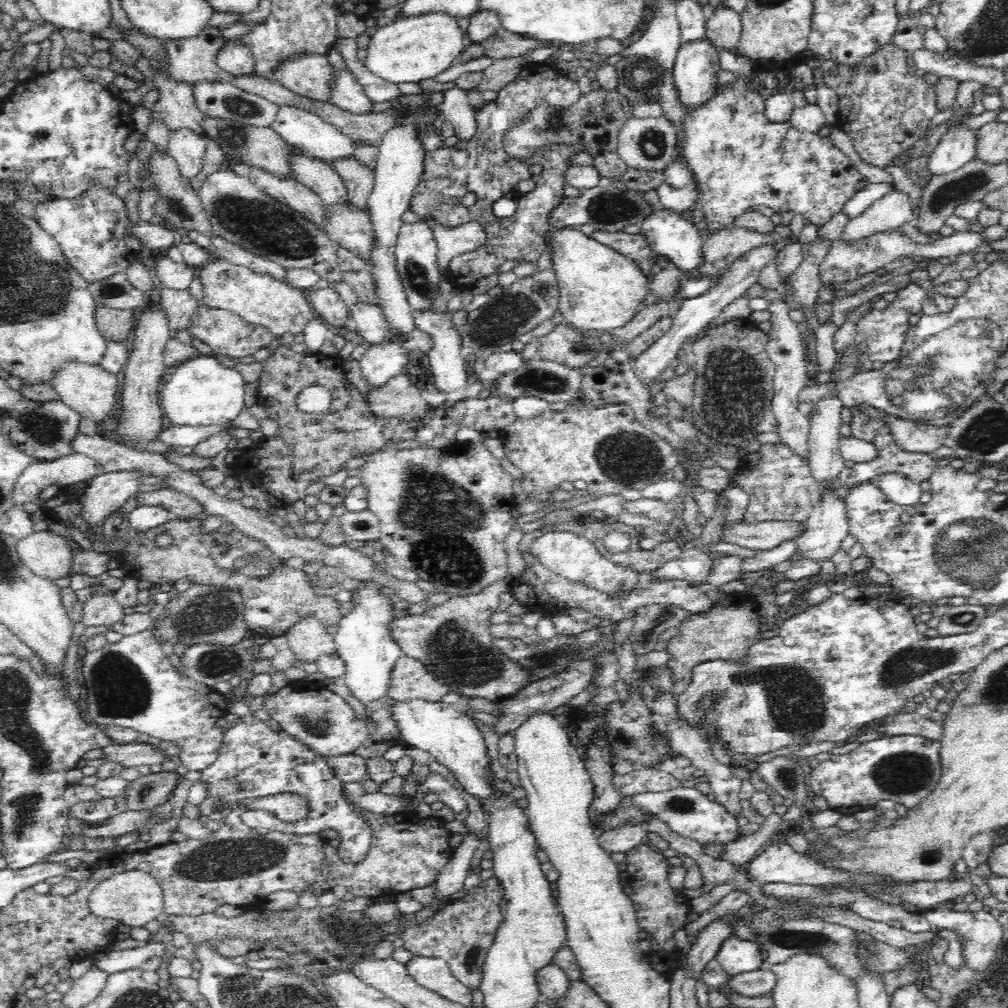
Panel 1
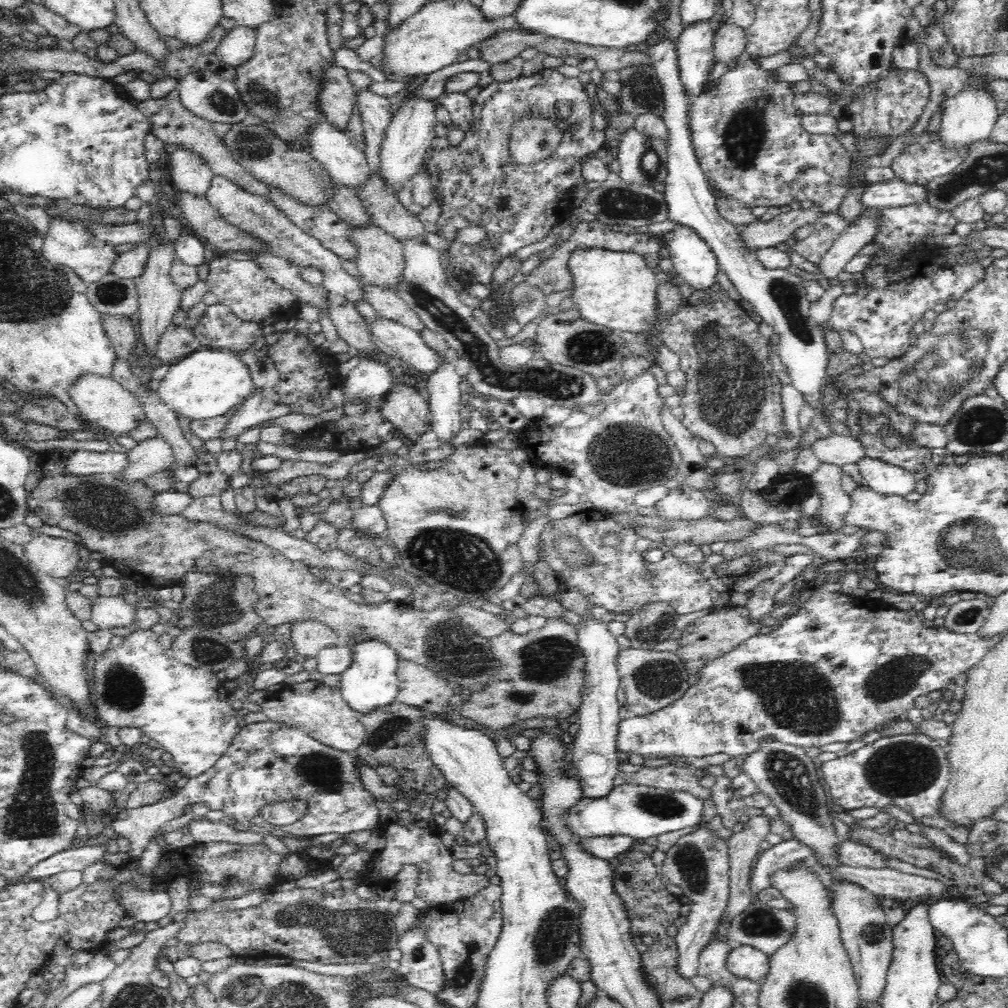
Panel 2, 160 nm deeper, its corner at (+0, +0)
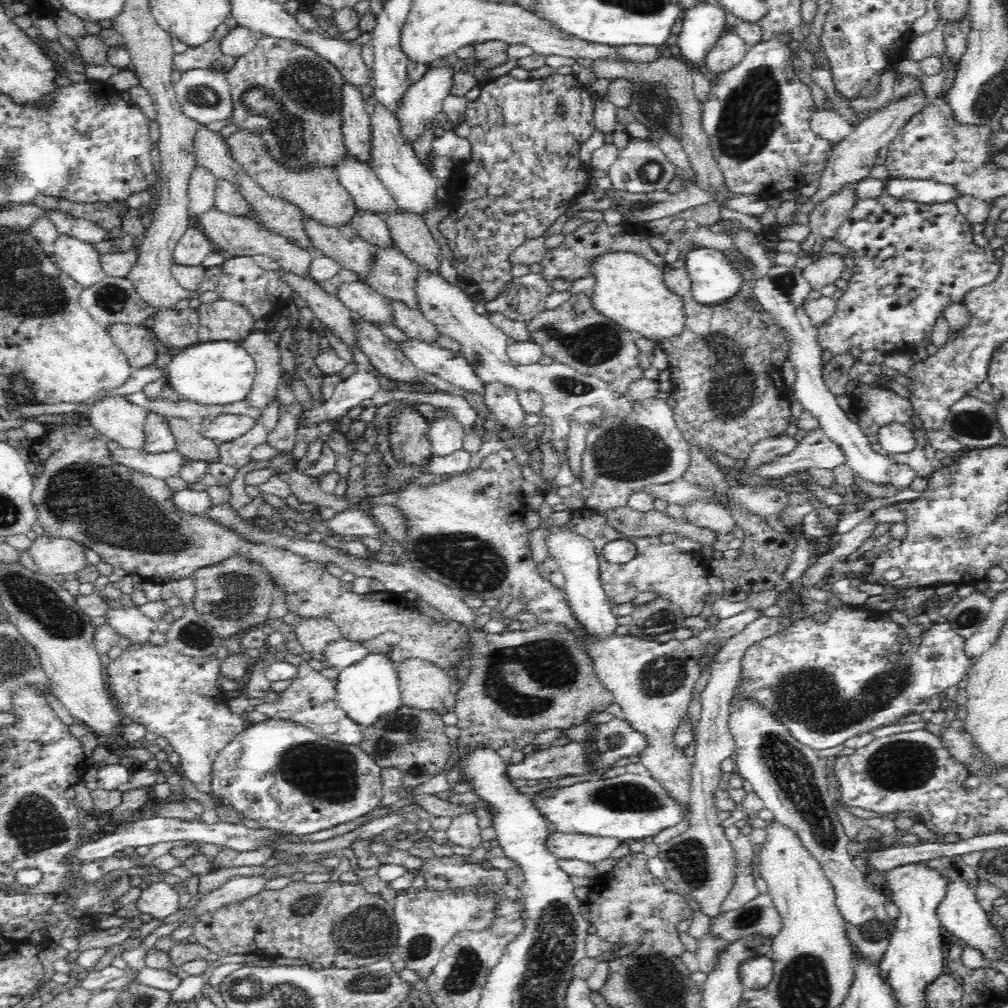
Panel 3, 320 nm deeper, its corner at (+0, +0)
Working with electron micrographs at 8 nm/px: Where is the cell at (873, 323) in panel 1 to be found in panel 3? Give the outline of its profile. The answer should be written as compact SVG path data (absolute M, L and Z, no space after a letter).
M885 195L879 198L872 198L862 201L856 201L852 211L848 214L848 219L840 226L837 234L837 240L841 245L854 253L855 262L854 272L848 280L848 288L844 290L841 297L837 300L834 314L822 325L818 326L820 347L831 352L834 355L850 352L853 347L860 350L879 350L884 355L893 353L915 354L921 353L926 346L924 340L930 338L937 319L943 315L943 310L950 303L959 303L964 295L972 289L990 284L1000 271L1000 260L996 258L993 251L987 246L982 247L974 243L973 230L970 222L958 211L954 201L942 202L940 204L919 204L912 201L900 201L892 199Z

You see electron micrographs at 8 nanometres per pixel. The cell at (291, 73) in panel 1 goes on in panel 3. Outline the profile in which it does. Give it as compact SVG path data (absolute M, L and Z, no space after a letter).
M344 81L341 84L341 135L345 150L369 164L371 136L369 109L360 88Z

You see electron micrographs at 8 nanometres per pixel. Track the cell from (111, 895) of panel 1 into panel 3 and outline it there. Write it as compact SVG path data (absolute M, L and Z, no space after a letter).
M158 881L141 891L136 908L142 914L148 914L156 920L163 920L166 916L174 914L180 908L179 904L176 889L168 883Z

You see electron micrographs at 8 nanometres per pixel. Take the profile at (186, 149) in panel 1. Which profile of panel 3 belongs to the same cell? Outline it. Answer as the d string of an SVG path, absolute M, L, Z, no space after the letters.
M196 165L188 178L189 208L188 213L200 216L215 207L214 192L218 179L207 168Z

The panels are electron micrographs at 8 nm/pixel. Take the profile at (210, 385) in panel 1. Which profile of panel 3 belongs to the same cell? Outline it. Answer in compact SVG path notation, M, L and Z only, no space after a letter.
M206 342L180 351L167 366L167 378L172 392L180 400L202 406L226 406L244 400L251 391L255 377L254 359L238 342Z

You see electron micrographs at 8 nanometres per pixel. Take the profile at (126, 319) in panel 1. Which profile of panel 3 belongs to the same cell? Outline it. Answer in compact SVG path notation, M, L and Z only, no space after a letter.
M110 324L106 330L132 368L142 368L155 362L159 346L152 330L143 325L128 324Z

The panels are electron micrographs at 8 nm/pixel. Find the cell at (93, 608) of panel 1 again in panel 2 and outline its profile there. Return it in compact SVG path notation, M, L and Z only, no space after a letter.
M123 594L93 599L90 620L98 630L112 630L133 623L135 608L124 601Z

